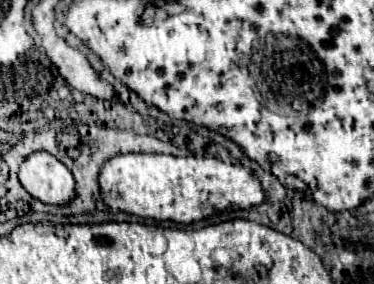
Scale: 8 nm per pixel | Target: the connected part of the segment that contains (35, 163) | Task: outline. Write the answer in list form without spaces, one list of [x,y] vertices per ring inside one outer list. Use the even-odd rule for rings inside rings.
[[[32,153],[20,167],[24,189],[46,205],[68,205],[76,197],[72,171],[50,153]]]

